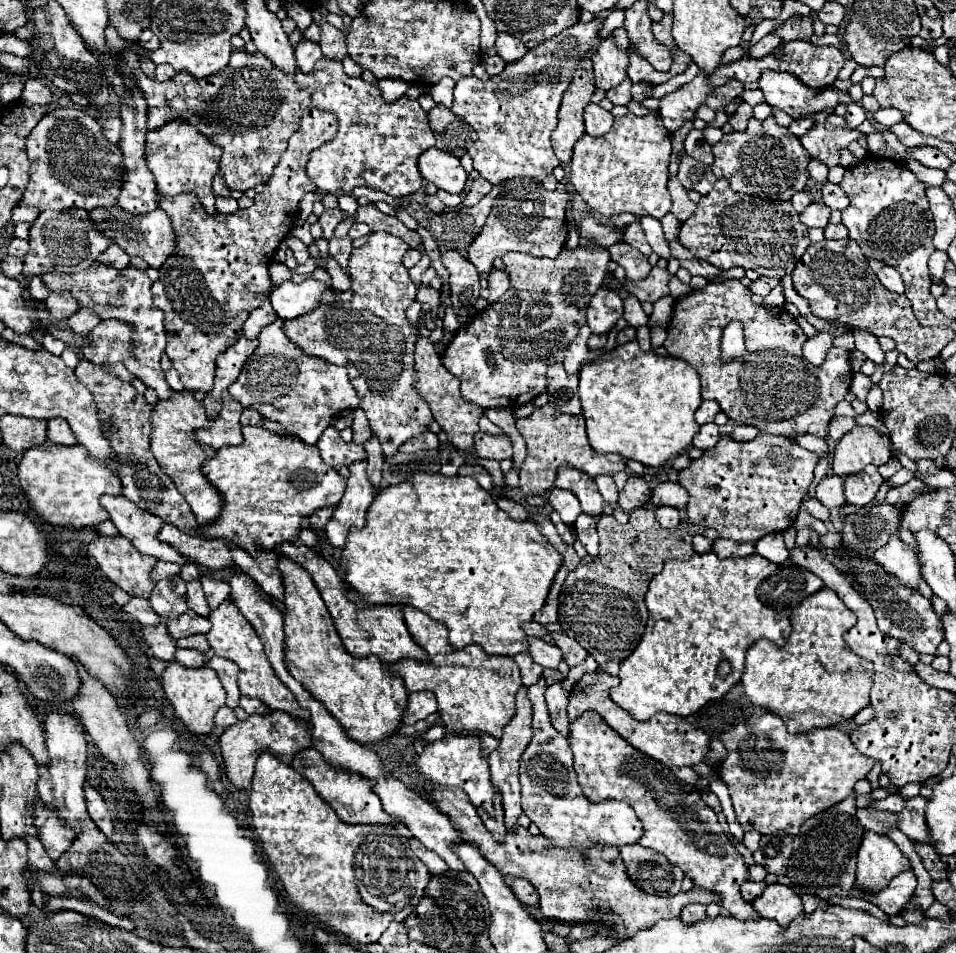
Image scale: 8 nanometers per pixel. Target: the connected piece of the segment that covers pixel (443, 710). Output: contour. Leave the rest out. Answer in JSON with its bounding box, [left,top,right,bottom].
[387,606,521,738]

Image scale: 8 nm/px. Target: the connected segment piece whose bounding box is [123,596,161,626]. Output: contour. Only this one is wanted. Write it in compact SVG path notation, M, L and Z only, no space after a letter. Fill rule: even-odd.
M131 596L131 598L129 598L129 602L123 606L123 612L131 614L131 616L133 616L139 624L143 624L143 626L161 622L161 618L153 612L153 608L149 606L149 602L143 600L143 598L137 598L137 596Z

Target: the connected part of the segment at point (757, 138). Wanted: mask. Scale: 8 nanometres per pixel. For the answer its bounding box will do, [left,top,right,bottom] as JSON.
[713,116,809,200]

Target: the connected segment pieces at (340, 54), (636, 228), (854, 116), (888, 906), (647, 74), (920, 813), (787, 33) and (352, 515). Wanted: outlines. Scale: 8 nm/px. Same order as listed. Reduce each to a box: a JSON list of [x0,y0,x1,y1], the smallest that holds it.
[[319,24,347,60],[623,220,653,256],[845,102,867,128],[873,870,917,916],[627,46,671,84],[899,796,935,846],[771,16,813,50],[325,460,373,548]]

